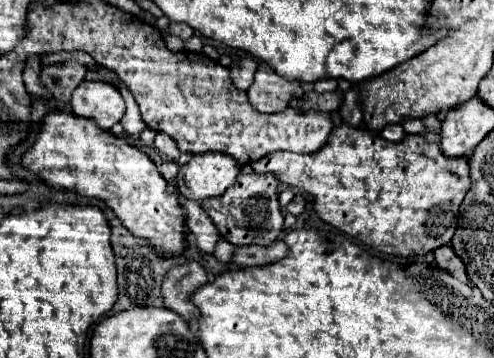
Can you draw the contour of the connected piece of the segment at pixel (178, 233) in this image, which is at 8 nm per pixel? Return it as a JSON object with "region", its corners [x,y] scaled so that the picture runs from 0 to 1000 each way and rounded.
{"region":[[[128,310],[91,321],[71,405],[47,439],[47,472],[79,489],[107,522],[152,534],[160,550],[213,561],[249,634],[273,662],[298,668],[322,718],[358,718],[379,696],[379,595],[362,573],[354,522],[326,494],[314,455],[289,422],[245,383],[196,360],[184,332]]]}

